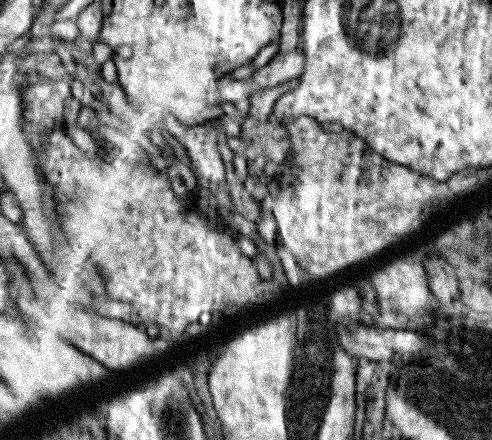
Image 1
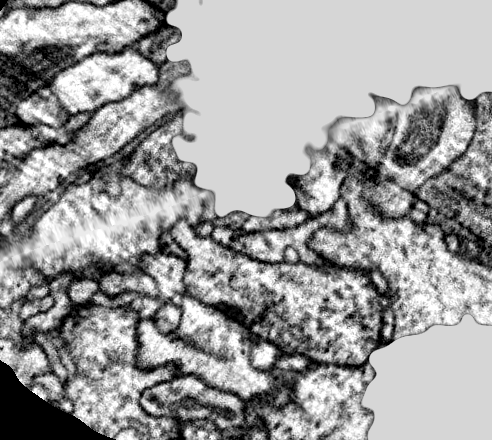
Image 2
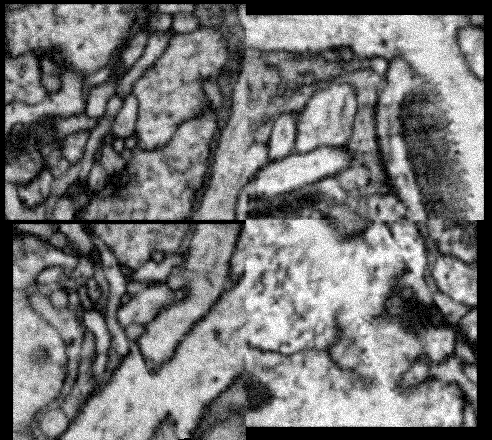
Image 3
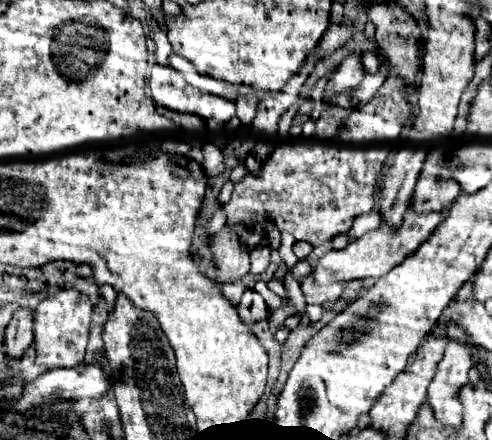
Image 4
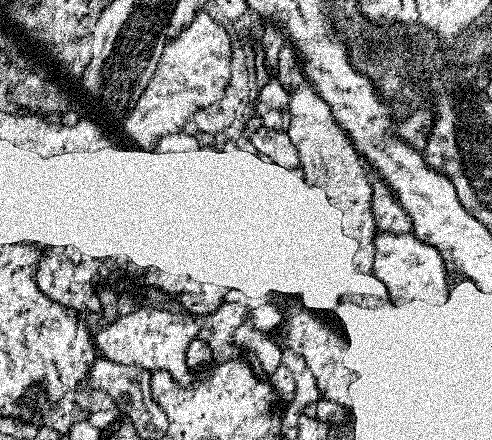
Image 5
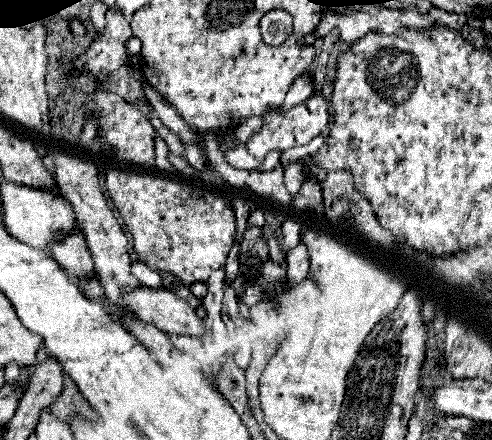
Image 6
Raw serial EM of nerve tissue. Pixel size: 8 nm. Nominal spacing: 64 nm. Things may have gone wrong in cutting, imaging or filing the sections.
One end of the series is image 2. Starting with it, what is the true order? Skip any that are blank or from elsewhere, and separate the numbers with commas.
2, 5, 3, 6, 4, 1

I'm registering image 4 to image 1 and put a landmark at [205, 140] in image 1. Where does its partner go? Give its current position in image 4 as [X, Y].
[259, 117]

